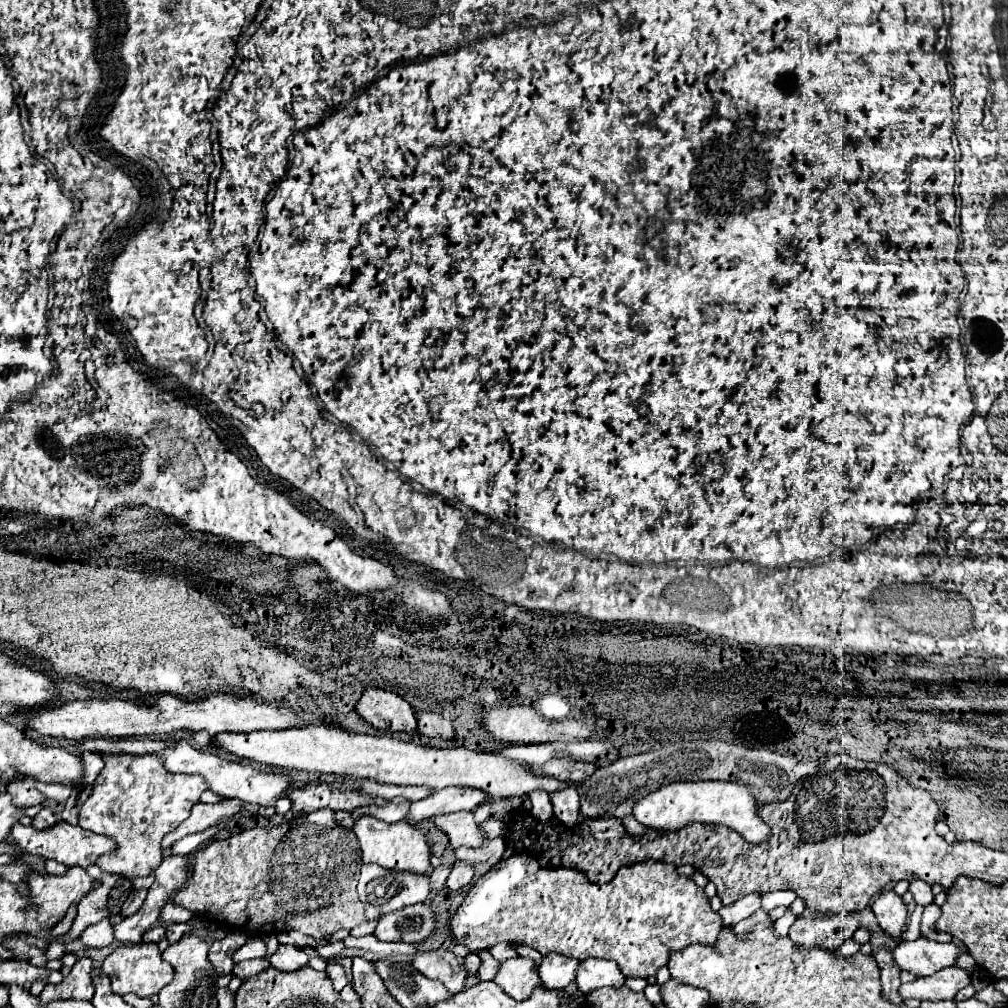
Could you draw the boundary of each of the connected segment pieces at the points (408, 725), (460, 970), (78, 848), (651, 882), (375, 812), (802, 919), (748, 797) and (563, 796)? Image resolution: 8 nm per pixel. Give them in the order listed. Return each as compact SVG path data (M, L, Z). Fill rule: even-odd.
M365 688L361 700L355 706L357 714L379 730L409 732L417 730L415 710L399 694L383 688Z
M441 948L433 952L419 952L411 964L427 978L435 978L443 982L443 986L451 994L465 990L465 982L467 982L465 958L455 956L451 950Z
M17 822L11 828L11 836L13 836L15 844L29 854L35 854L41 858L51 858L65 866L79 866L79 868L87 868L89 864L95 864L101 854L115 848L115 842L111 842L111 838L105 838L103 834L91 834L89 830L83 830L81 826L71 826L67 822L57 822L55 826L51 826L47 830L35 830L33 826L25 826L25 824Z
M511 854L509 858L501 860L499 864L495 864L485 876L481 876L473 888L467 892L461 908L457 910L457 914L451 918L451 924L449 924L449 930L453 934L453 940L457 944L465 944L469 946L473 952L475 950L489 950L491 946L495 946L497 942L511 942L511 944L529 944L531 948L535 948L537 952L541 954L549 954L549 952L559 952L559 954L565 954L565 956L571 956L575 960L585 960L585 958L603 958L603 960L613 960L619 964L623 976L633 976L633 978L649 978L653 974L657 974L657 970L661 966L665 966L669 962L669 954L671 950L681 950L689 944L715 944L717 940L717 934L721 932L723 928L723 920L717 912L711 910L709 906L709 900L707 900L707 894L703 888L699 888L691 878L687 876L681 876L673 864L665 864L665 862L655 862L655 860L645 860L645 862L637 862L637 864L631 864L631 866L623 866L615 878L607 884L593 884L587 874L579 872L579 870L571 870L571 868L541 868L535 858L527 856L527 854Z
M405 800L401 804L389 802L387 806L363 806L363 810L355 810L355 812L351 812L351 816L359 818L363 814L371 814L383 822L399 822L401 818L405 818L409 814L409 806L411 806L409 800Z
M831 914L831 916L799 916L789 936L793 942L799 942L803 948L825 948L825 950L837 950L843 940L851 938L853 932L861 926L859 916L855 914Z
M673 782L661 786L659 790L643 796L635 808L633 816L639 824L647 828L665 828L665 830L679 830L693 822L703 824L723 824L735 832L739 832L747 842L757 844L769 838L769 826L755 816L755 798L747 790L747 786L737 782Z
M567 786L563 790L553 792L551 804L559 822L579 822L579 794L575 786Z

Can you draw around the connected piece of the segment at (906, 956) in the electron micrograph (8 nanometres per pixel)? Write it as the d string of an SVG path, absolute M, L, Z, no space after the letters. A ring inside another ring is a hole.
M927 938L913 942L901 942L895 950L895 964L901 970L913 972L917 976L931 976L943 968L955 966L961 952L967 948L957 948L953 942L939 944Z

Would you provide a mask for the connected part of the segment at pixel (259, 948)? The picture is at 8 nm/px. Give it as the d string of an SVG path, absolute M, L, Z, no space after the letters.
M249 938L247 944L243 946L243 950L237 950L235 952L235 962L241 962L241 960L249 960L249 958L261 958L261 956L267 956L267 946L261 938Z

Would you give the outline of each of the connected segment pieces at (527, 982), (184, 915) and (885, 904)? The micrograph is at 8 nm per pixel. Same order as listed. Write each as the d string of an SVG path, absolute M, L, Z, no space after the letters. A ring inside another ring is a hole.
M511 958L501 962L501 970L495 976L495 984L503 988L515 1000L527 1000L535 988L541 988L543 982L537 972L537 964L529 958Z
M167 902L163 912L161 912L161 920L163 922L189 922L193 918L193 914L189 910L185 910L183 906L177 906L173 902Z
M883 890L873 906L871 906L879 926L895 940L901 942L901 934L905 928L905 918L907 918L907 908L903 904L903 898L895 894L893 890Z

